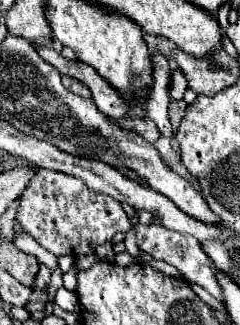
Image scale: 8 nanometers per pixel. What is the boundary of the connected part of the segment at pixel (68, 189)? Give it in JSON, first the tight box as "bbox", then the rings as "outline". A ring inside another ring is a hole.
{"bbox":[16,167,130,257],"outline":[[[32,167],[32,171],[34,177],[18,197],[20,207],[16,213],[16,223],[52,255],[60,257],[92,251],[96,245],[110,241],[114,233],[126,233],[130,229],[130,219],[124,209],[108,195],[90,191],[84,181],[72,175],[40,167]]]}

